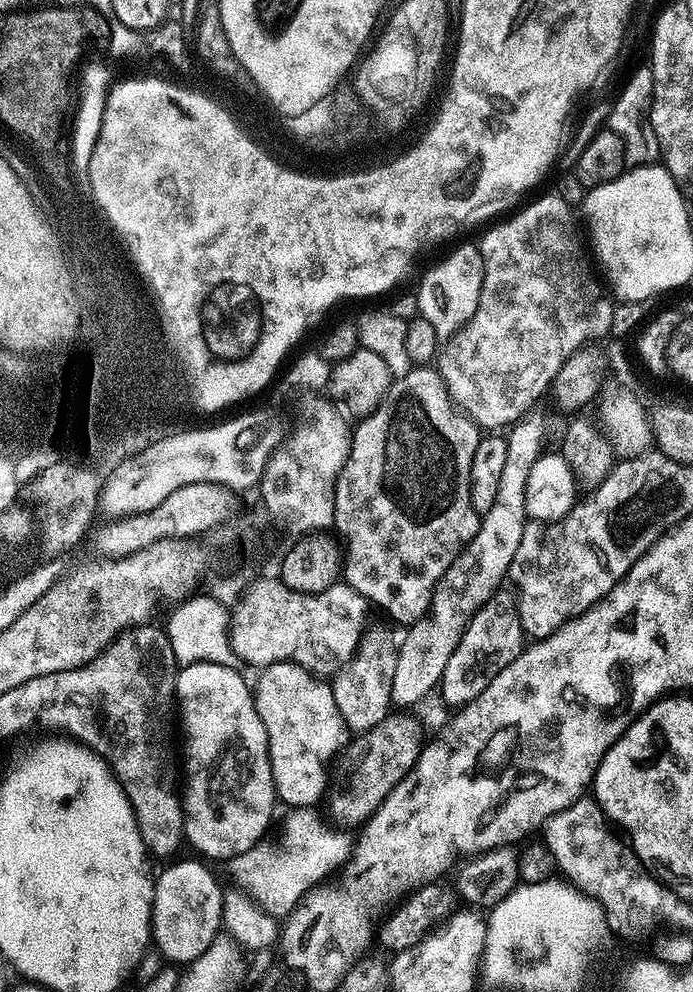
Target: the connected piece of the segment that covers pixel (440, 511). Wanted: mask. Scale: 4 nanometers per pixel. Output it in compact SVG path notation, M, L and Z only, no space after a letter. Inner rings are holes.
M413 366L407 372L397 375L391 386L384 391L384 397L378 401L376 409L366 419L355 425L354 431L351 433L352 448L349 450L349 458L342 466L335 486L334 528L339 539L346 545L346 555L342 560L343 583L349 584L359 596L364 597L369 605L377 604L390 619L397 620L398 623L404 624L403 626L411 626L428 615L428 607L432 605L432 591L436 588L436 583L440 581L442 574L450 567L461 549L474 536L481 518L481 513L473 508L471 503L466 502L463 495L460 497L456 493L456 484L452 481L452 452L448 449L448 440L452 440L456 436L457 413L455 411L447 412L446 409L440 408L443 404L449 403L448 393L445 392L439 375L431 367L428 368Z

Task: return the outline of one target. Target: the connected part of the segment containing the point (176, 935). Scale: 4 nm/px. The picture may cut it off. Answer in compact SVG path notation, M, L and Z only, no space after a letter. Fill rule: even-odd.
M180 860L162 869L152 886L150 940L155 951L176 966L187 966L197 960L202 950L206 950L206 946L210 946L210 942L214 942L214 938L222 932L225 893L220 890L215 874L207 868L209 865L196 860Z

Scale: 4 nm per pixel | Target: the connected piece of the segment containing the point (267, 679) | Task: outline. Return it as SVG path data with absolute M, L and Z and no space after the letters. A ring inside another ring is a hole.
M291 662L286 664L270 664L263 669L264 672L257 678L256 684L254 680L254 699L256 701L256 709L258 714L262 718L262 726L266 726L266 734L268 735L268 757L270 758L270 770L272 771L272 781L276 787L276 798L281 805L286 805L289 809L294 808L312 808L315 803L325 795L326 787L328 784L328 776L324 767L333 763L334 757L343 749L346 743L346 725L342 714L338 710L338 706L334 702L334 694L332 693L331 683L327 679L321 678L314 672L308 671L308 669L302 667L301 664L293 664Z

